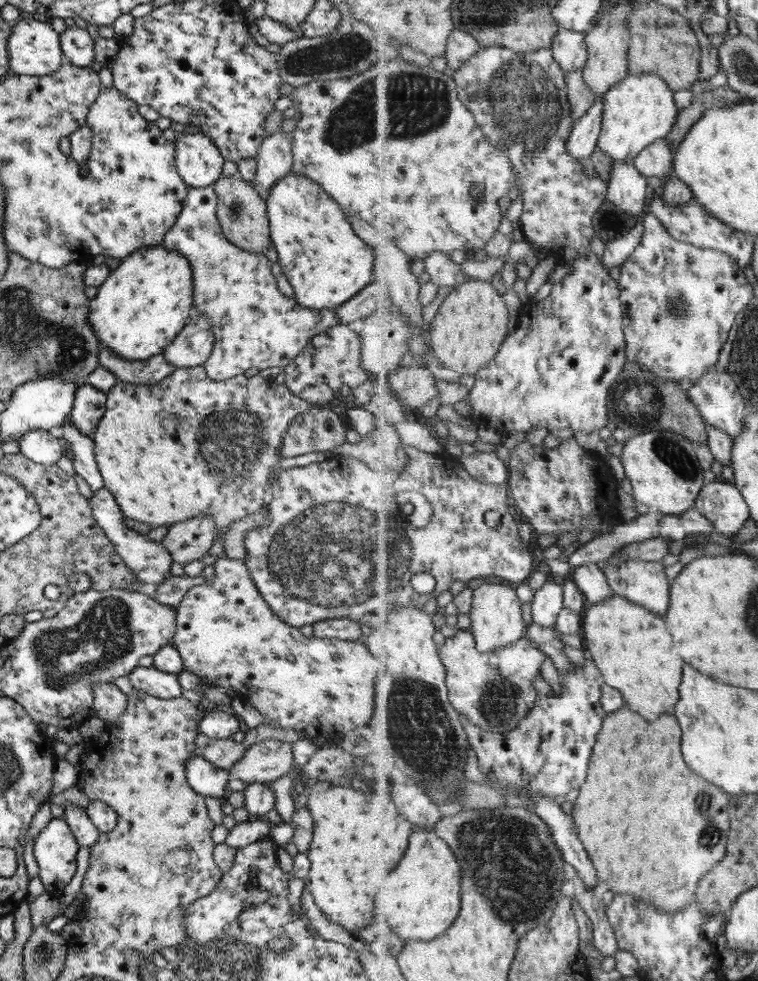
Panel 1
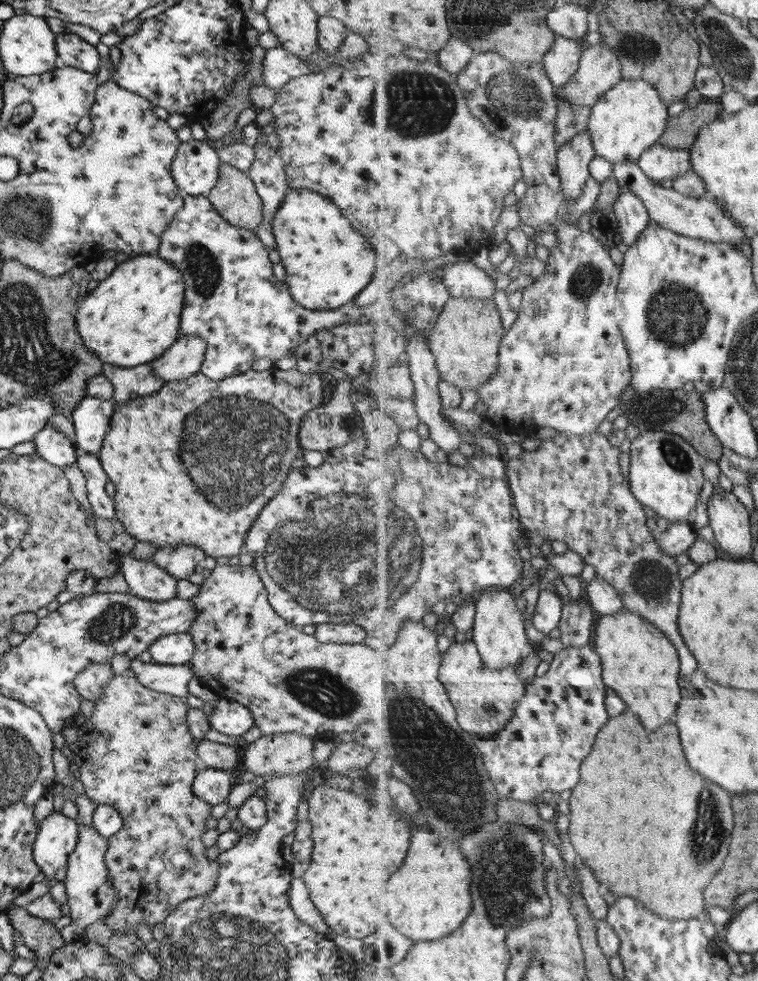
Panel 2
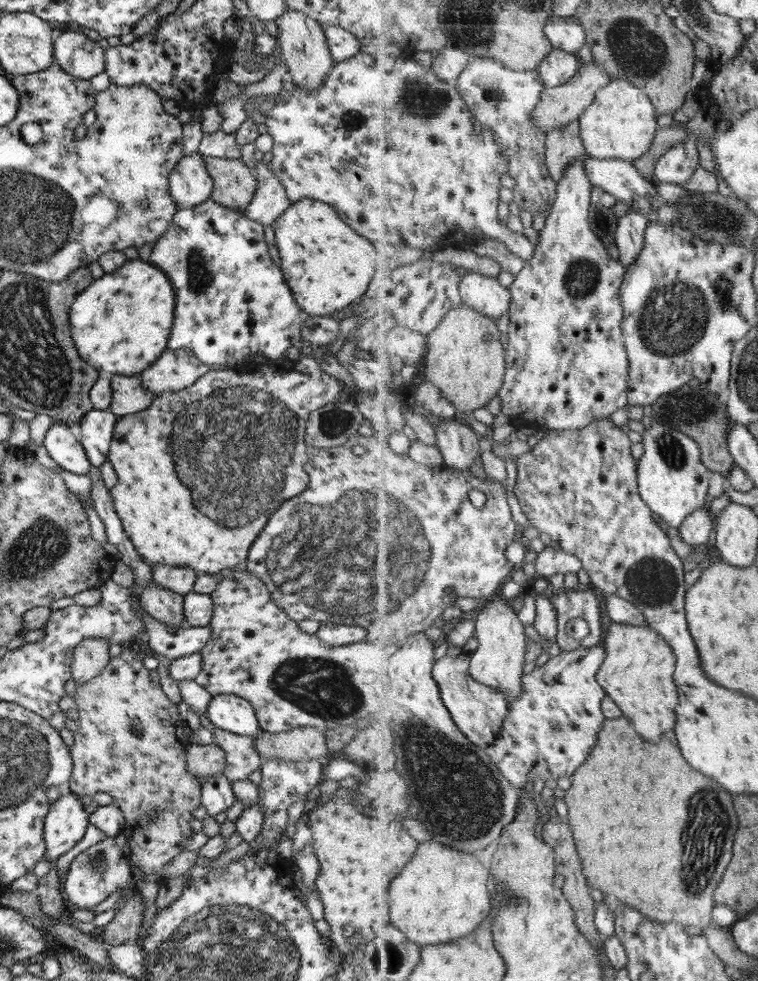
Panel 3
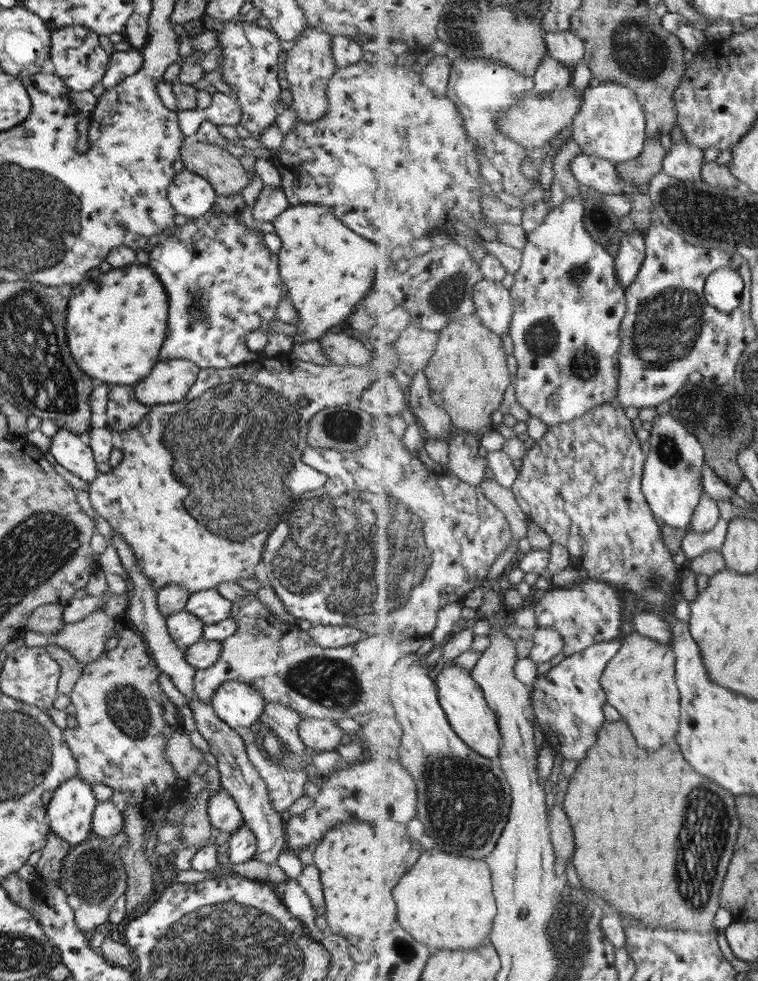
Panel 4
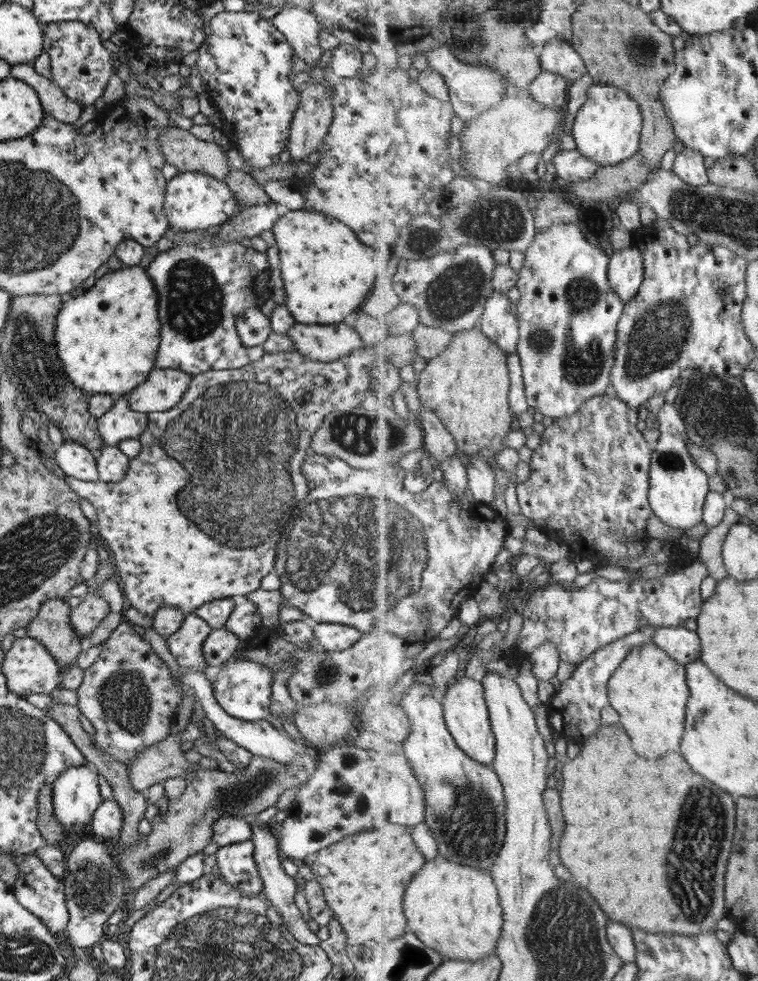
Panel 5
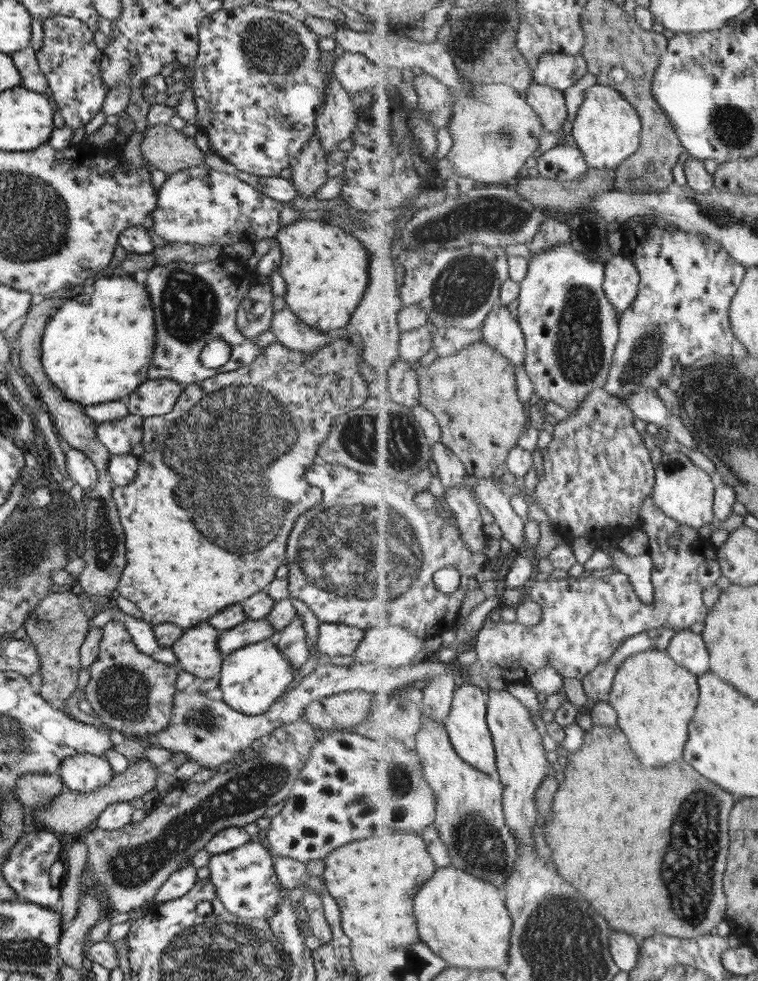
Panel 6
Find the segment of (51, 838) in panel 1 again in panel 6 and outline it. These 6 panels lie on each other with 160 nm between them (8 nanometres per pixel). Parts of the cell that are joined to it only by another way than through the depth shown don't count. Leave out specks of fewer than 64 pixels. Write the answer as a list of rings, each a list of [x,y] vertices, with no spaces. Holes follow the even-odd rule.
[[[78,754],[61,761],[57,769],[63,787],[77,793],[89,793],[112,779],[111,767],[103,756]]]

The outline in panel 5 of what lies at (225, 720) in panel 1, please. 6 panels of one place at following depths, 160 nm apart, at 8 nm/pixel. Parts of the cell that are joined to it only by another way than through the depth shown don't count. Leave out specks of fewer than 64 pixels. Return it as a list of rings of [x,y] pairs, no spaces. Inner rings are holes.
[[[235,657],[229,658],[222,663],[222,667],[219,673],[215,676],[215,680],[210,684],[212,688],[212,695],[215,698],[215,702],[233,718],[245,721],[256,721],[259,719],[267,720],[270,723],[277,723],[277,718],[273,717],[270,713],[270,707],[273,705],[270,699],[270,688],[272,686],[273,672],[269,672],[269,669],[262,664],[251,662],[247,659],[235,659]]]

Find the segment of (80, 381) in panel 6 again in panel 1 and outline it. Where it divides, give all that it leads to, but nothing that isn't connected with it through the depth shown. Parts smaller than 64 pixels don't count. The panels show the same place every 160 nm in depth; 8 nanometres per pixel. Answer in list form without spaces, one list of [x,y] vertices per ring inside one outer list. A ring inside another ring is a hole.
[[[163,245],[146,246],[130,252],[119,265],[109,272],[107,278],[96,287],[96,293],[89,300],[88,321],[101,345],[127,360],[147,360],[155,356],[177,336],[193,314],[191,303],[192,272],[188,260]]]

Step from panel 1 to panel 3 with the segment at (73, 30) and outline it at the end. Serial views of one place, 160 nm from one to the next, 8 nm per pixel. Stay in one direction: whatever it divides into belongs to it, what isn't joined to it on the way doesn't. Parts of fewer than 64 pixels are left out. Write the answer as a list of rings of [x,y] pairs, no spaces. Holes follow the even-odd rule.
[[[64,30],[52,43],[55,65],[71,76],[88,80],[104,72],[104,49],[85,34]]]

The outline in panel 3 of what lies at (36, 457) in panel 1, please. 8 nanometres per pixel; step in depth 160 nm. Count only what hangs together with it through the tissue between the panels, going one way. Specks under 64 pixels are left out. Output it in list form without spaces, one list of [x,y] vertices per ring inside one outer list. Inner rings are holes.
[[[54,422],[48,428],[42,445],[53,462],[71,474],[86,474],[91,468],[81,443],[63,423]]]

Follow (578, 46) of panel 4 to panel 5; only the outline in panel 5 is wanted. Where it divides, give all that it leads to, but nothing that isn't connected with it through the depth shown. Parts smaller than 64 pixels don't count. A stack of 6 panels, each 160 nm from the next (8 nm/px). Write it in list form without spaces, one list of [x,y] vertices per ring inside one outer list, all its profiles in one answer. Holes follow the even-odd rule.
[[[551,40],[541,49],[541,64],[548,72],[563,75],[569,83],[588,74],[584,58],[563,40]]]

